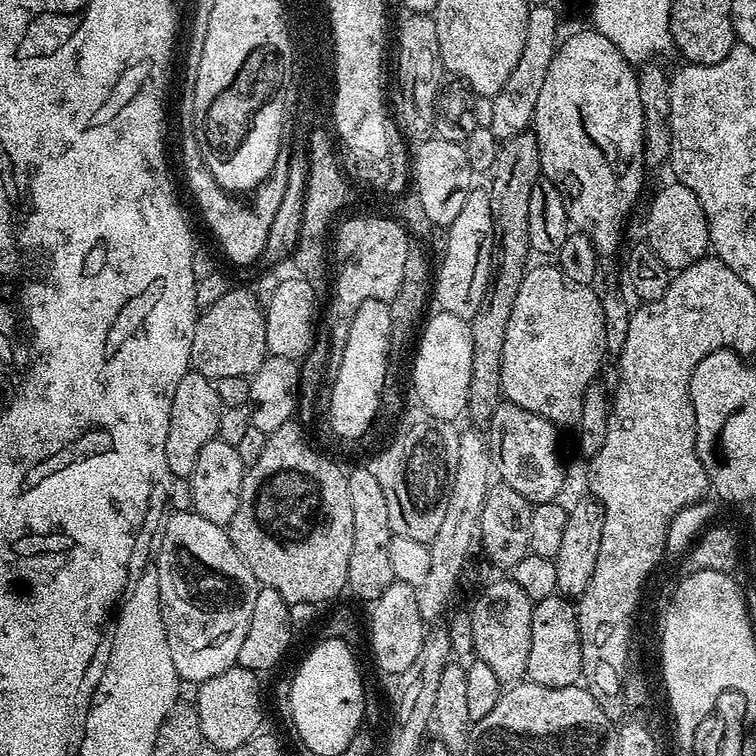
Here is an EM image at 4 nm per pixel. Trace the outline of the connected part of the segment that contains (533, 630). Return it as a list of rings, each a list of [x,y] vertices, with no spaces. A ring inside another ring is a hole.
[[[559,594],[535,601],[530,622],[530,658],[527,679],[538,686],[565,688],[581,679],[582,646],[576,621],[576,605]]]

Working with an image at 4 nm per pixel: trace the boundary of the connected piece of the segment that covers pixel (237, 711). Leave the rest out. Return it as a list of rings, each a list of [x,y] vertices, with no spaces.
[[[233,666],[201,683],[194,707],[207,747],[216,748],[221,754],[231,754],[261,731],[260,719],[264,716],[264,704],[260,701],[260,680],[257,673]]]

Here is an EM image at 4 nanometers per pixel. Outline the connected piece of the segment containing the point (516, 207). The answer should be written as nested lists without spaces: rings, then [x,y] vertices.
[[[527,130],[514,138],[503,141],[498,150],[498,158],[494,158],[494,166],[490,173],[492,181],[486,184],[490,194],[490,214],[494,222],[494,238],[496,247],[492,258],[492,274],[488,282],[488,289],[484,292],[482,306],[472,315],[472,353],[470,354],[470,394],[468,395],[467,419],[473,425],[487,426],[494,410],[502,402],[502,342],[506,342],[506,326],[510,322],[510,310],[514,310],[514,297],[518,295],[518,286],[522,286],[524,273],[530,267],[528,256],[532,252],[530,234],[528,233],[528,219],[530,218],[530,190],[536,180],[541,179],[540,155],[536,133]]]

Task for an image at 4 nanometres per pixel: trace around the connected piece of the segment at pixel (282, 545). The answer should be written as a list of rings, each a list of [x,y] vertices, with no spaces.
[[[295,419],[268,433],[268,441],[258,462],[247,465],[242,482],[238,511],[227,524],[228,537],[250,566],[256,581],[265,588],[278,590],[288,604],[310,602],[323,606],[348,587],[350,550],[354,547],[354,510],[350,510],[350,490],[345,469],[315,452],[304,437],[305,429]]]

